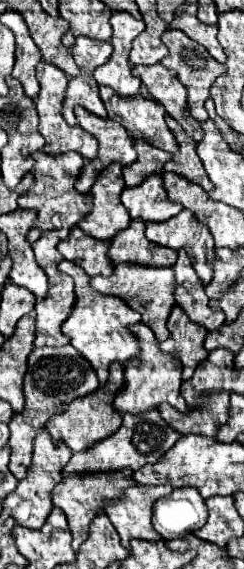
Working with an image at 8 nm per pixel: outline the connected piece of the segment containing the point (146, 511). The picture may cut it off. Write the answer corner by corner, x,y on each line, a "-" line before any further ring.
134,485
126,489
126,497
122,497
116,503
106,505
106,515
116,527
122,545
130,551
130,541
132,539
142,539
142,541
158,541
160,535
152,529
150,519
152,519
152,505
156,499
172,493
170,485

